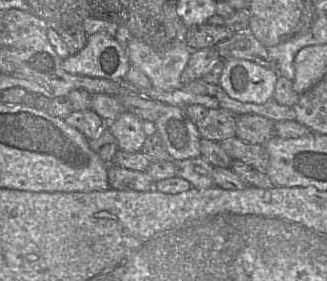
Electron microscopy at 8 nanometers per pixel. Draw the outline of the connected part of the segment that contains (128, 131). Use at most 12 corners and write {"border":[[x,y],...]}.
{"border":[[125,111],[106,127],[124,152],[142,151],[143,121]]}

